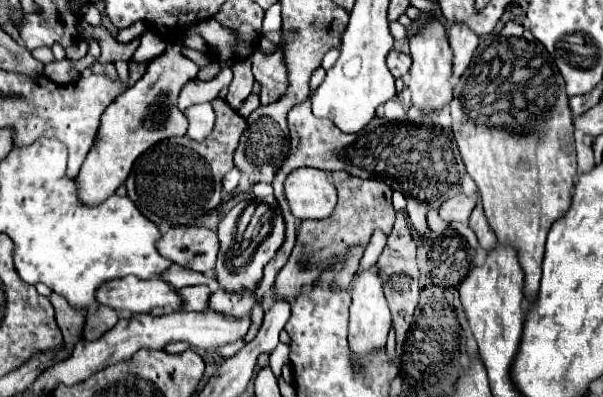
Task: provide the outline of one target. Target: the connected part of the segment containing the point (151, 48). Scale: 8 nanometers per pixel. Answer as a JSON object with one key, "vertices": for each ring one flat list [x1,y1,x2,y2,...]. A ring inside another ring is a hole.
{"vertices":[[147,30,141,36,141,46,135,50,135,54,131,56,131,62,137,64,145,64,149,60,153,60,155,56,159,56,165,50,165,38,161,38,157,32]]}

